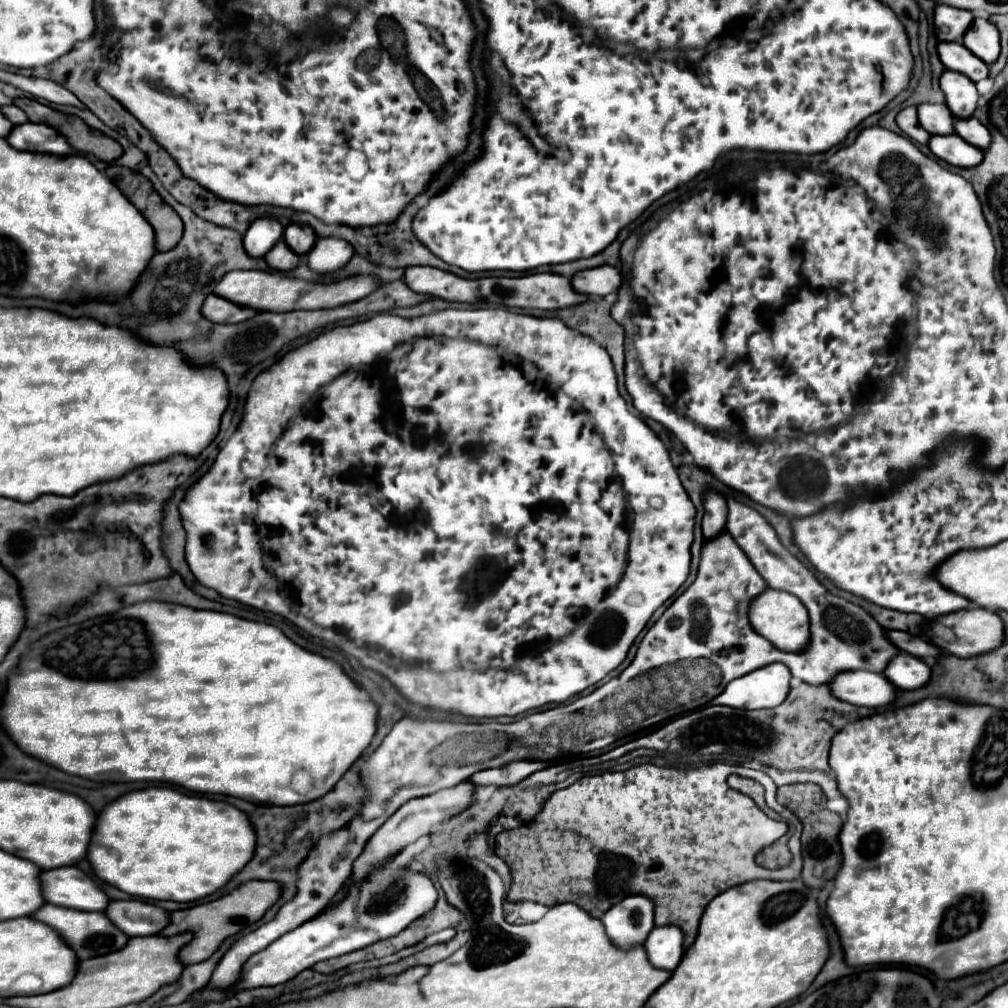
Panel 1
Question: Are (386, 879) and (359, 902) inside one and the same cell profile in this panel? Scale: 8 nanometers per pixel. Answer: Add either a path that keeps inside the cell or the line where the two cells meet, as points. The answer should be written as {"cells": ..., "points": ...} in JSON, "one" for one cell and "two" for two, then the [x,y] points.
{"cells":"one","points":[[365,894]]}

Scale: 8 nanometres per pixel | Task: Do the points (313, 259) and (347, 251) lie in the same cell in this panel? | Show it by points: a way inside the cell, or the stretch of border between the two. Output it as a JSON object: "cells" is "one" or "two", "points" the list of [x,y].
{"cells":"one","points":[[330,258]]}

